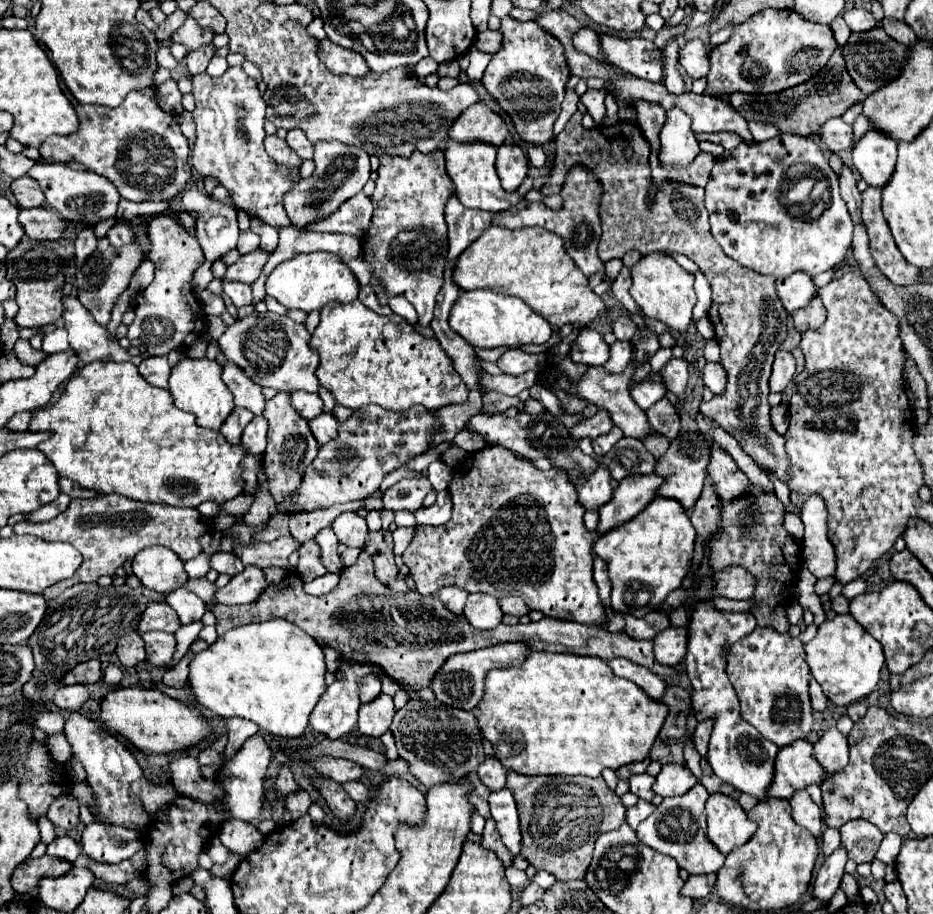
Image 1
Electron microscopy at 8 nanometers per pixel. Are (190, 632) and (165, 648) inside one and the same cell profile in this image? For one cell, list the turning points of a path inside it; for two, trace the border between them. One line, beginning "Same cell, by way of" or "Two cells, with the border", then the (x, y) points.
Two cells, with the border (165, 670), (165, 668), (170, 666), (173, 660), (173, 656), (177, 650), (177, 640), (174, 634)

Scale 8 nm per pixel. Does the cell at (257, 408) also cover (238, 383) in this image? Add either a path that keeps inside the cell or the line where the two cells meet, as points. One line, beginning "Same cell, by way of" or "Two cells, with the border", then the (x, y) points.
Same cell, by way of (246, 396)

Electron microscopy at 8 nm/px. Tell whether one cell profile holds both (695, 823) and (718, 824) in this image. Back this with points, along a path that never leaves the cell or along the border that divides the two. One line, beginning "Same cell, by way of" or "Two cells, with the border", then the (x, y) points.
Two cells, with the border (710, 795), (705, 804), (708, 826), (707, 836), (710, 843), (713, 843), (714, 847), (722, 852), (722, 855), (727, 856)

